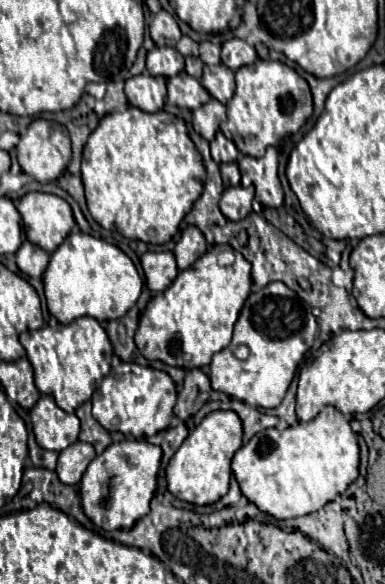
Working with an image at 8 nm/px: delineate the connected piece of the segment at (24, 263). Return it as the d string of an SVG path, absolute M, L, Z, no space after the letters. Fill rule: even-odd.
M24 241L22 247L16 251L18 269L28 277L42 277L48 267L48 253L38 245Z

